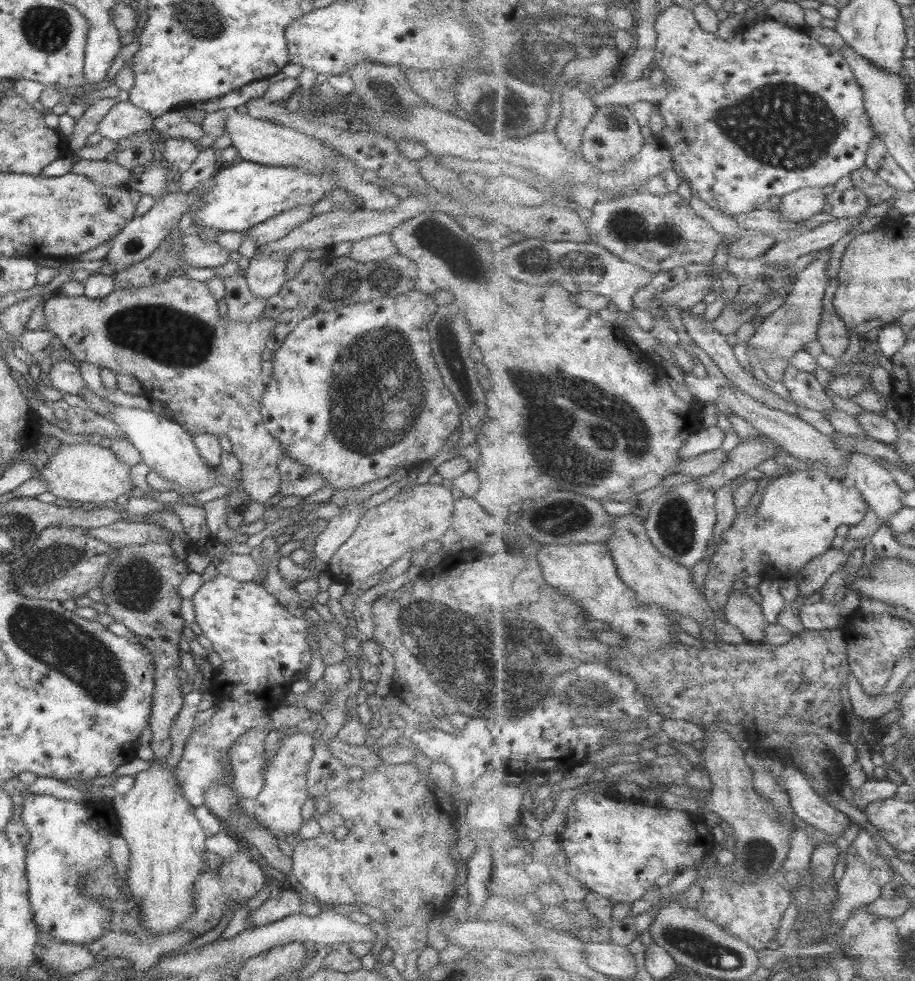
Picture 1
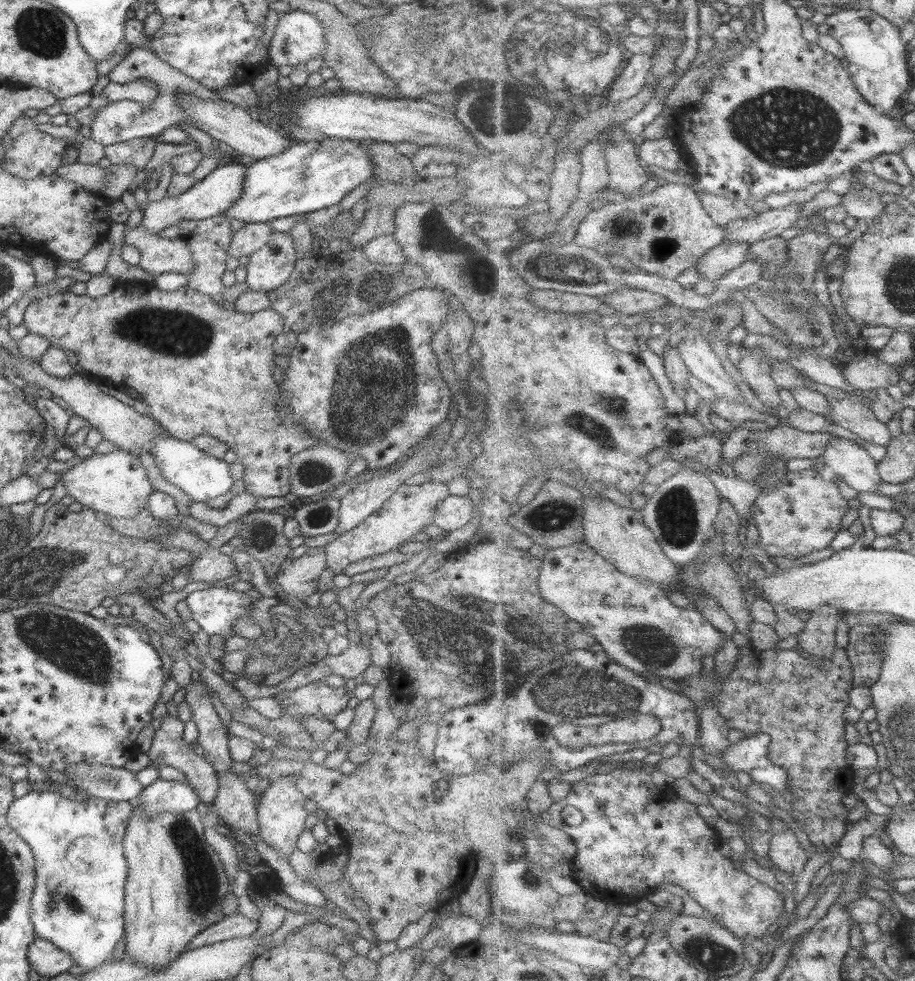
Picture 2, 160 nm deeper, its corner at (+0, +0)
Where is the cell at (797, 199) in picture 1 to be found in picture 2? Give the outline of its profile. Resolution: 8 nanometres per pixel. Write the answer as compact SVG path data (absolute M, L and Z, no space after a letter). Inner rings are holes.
M791 205L781 209L770 209L759 216L748 219L736 220L724 226L726 230L726 240L724 242L751 242L759 243L771 237L779 237L779 233L786 228L793 228L795 222L801 218L801 207L803 205Z

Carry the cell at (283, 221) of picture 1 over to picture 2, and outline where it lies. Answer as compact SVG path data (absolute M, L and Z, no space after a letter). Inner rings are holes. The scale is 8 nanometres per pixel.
M268 222L247 223L232 233L232 239L226 248L226 255L231 258L249 256L266 243L275 232L271 231Z

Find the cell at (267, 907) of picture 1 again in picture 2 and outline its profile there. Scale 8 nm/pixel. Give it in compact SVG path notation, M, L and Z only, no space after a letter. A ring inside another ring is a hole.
M238 912L234 913L197 933L189 941L187 951L229 941L233 938L249 937L258 926L258 920L249 920Z

